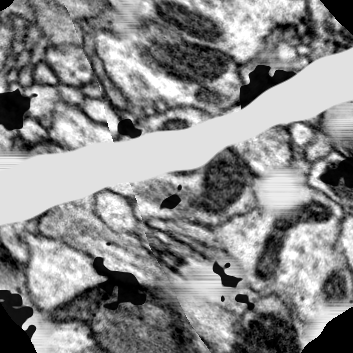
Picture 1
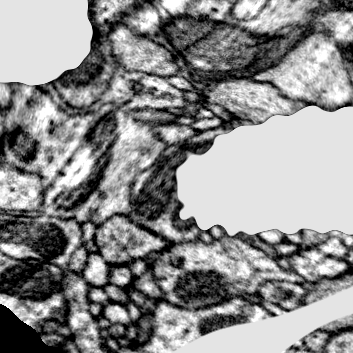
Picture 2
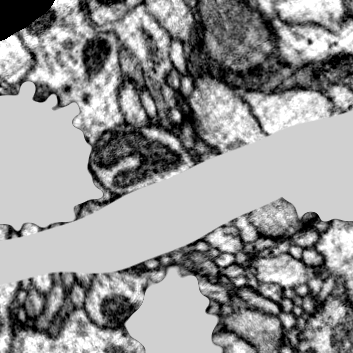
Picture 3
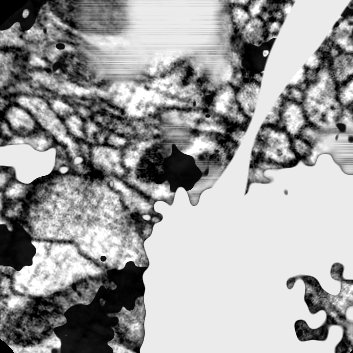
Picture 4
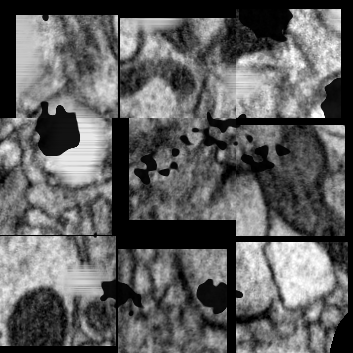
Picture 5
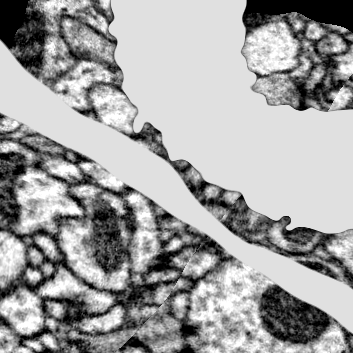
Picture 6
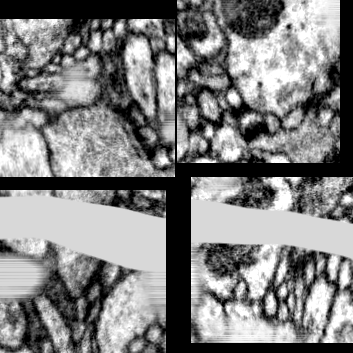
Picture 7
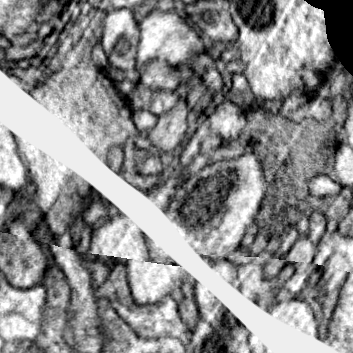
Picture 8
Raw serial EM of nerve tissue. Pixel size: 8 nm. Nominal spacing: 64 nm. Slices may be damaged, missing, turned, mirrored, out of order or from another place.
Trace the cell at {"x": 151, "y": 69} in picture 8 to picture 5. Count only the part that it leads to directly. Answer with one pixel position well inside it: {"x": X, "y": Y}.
{"x": 141, "y": 281}

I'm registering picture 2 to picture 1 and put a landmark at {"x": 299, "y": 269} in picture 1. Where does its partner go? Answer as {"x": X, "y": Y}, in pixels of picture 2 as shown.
{"x": 65, "y": 147}

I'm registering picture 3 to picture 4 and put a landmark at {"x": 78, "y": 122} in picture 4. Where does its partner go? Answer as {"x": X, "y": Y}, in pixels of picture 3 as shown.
{"x": 230, "y": 268}

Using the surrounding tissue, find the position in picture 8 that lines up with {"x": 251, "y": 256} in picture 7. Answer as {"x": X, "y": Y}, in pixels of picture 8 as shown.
{"x": 228, "y": 204}

